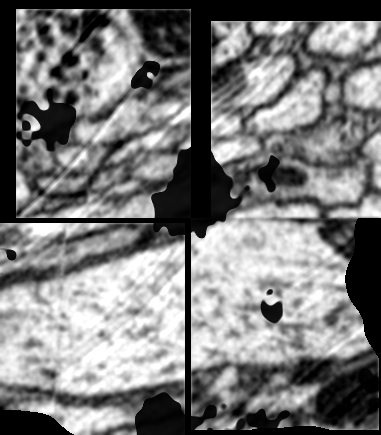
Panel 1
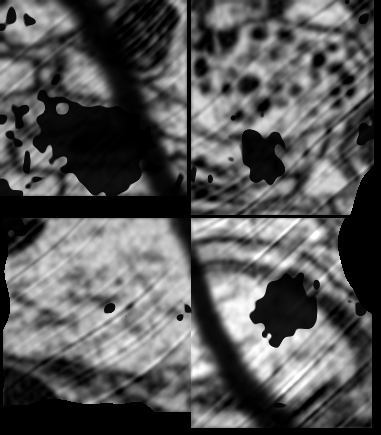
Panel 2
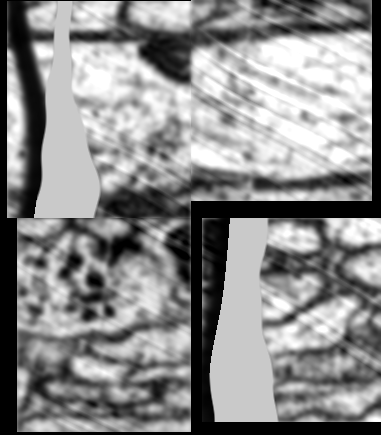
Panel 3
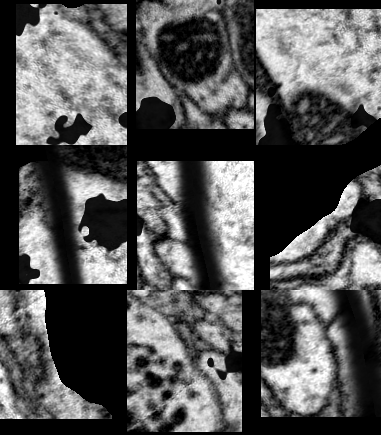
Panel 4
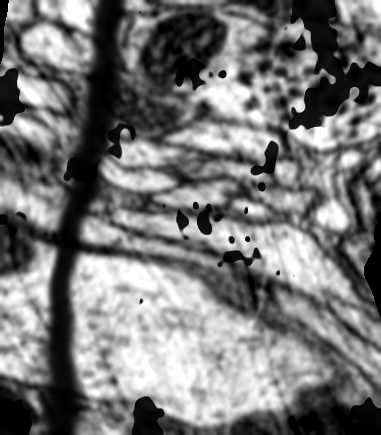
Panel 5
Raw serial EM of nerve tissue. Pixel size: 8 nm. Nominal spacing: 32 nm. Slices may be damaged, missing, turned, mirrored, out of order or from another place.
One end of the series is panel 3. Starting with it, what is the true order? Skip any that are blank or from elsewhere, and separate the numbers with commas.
3, 1, 2, 4, 5

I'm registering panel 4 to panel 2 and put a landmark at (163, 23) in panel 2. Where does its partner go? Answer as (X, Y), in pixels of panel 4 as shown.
(175, 42)

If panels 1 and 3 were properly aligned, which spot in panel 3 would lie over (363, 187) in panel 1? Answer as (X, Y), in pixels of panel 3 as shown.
(370, 401)

